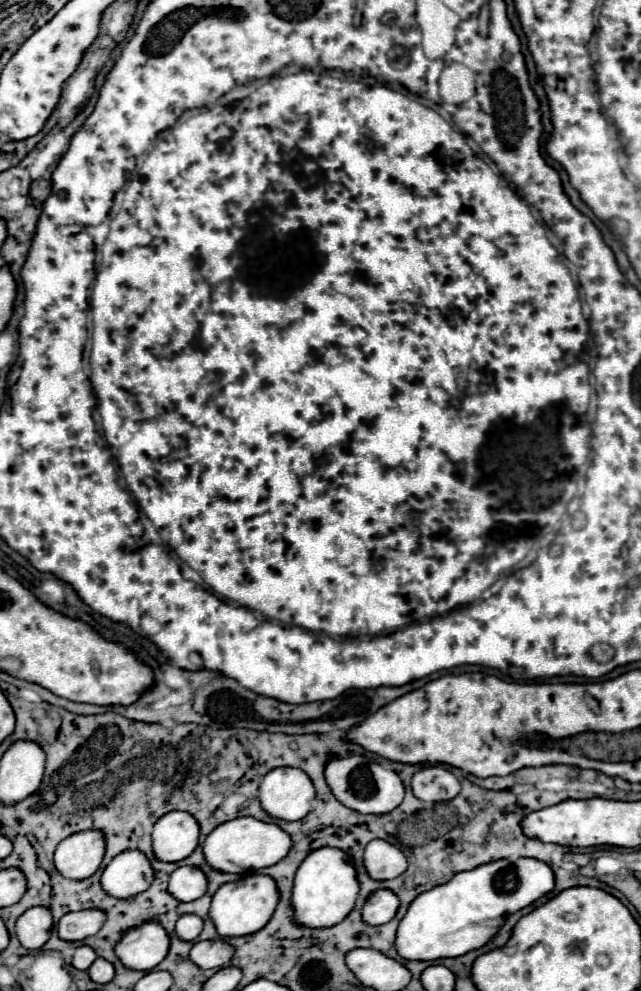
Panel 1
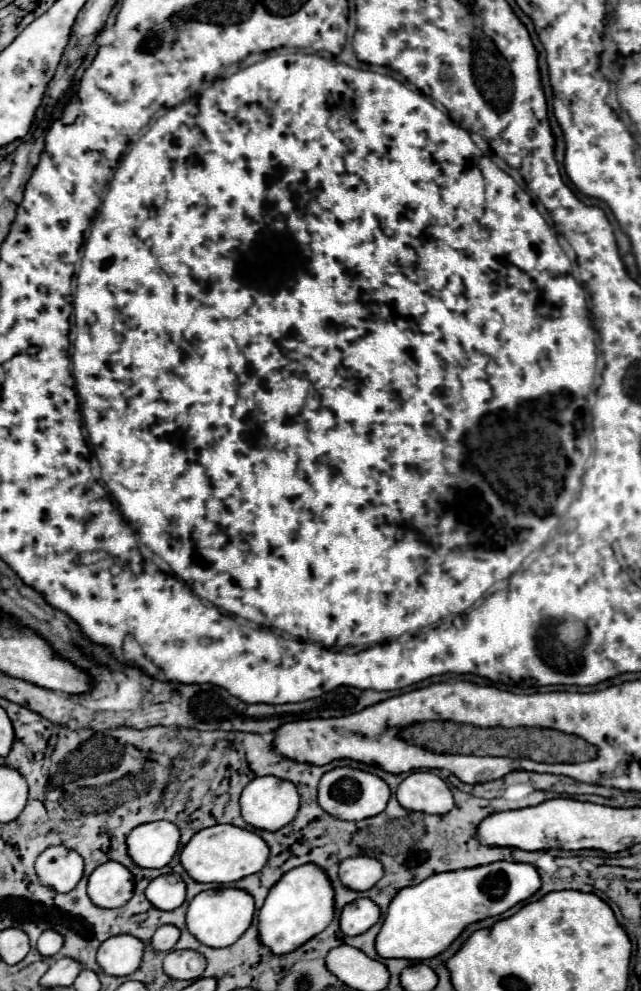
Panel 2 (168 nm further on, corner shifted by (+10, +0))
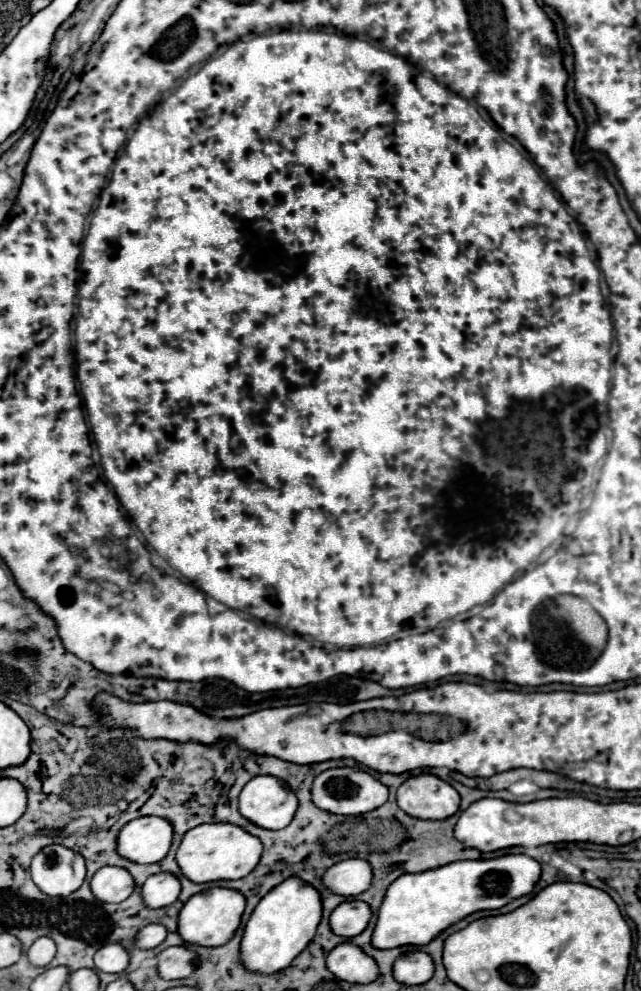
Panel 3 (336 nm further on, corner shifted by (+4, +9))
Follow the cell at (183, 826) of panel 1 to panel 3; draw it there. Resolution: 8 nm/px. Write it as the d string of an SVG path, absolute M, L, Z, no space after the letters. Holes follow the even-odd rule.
M139 817L127 823L117 837L119 855L135 863L161 861L173 843L173 825L163 817Z

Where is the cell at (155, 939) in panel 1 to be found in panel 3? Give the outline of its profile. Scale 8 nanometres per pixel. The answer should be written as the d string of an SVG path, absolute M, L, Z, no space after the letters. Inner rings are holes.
M121 943L103 945L95 953L95 967L105 973L121 973L129 965L129 951Z

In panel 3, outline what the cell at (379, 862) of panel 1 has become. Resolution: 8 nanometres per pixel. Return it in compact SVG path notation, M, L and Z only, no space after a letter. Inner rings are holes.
M349 857L327 869L323 883L337 895L359 895L369 889L373 879L373 869L365 859Z

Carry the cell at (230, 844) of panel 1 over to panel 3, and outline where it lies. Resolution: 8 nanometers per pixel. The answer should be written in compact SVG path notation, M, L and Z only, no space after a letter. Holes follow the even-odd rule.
M205 823L205 825L197 825L185 833L185 837L177 849L177 863L193 883L219 881L219 879L241 879L257 867L261 853L263 853L261 839L247 833L239 825Z

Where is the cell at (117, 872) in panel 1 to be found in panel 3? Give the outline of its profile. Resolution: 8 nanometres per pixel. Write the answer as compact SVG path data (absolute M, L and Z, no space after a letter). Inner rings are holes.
M107 865L93 875L91 891L103 903L121 903L135 891L135 881L127 869Z

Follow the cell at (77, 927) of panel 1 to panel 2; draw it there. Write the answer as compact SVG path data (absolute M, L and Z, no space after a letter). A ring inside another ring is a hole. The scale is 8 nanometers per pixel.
M53 930L43 932L41 938L39 938L39 942L37 942L37 950L45 958L55 956L61 950L61 946L63 946L63 936L57 934L57 932L53 932Z

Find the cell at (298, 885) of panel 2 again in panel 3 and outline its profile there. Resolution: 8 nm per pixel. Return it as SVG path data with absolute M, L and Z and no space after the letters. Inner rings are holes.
M299 877L285 879L283 883L273 887L251 913L241 941L243 963L247 963L249 971L259 971L265 975L289 967L289 963L313 939L321 917L323 901L319 891Z

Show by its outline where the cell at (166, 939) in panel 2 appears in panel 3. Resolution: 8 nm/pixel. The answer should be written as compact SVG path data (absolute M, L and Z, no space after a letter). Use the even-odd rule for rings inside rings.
M153 923L153 925L147 925L147 927L143 927L143 931L139 931L139 935L137 935L137 947L141 947L141 949L153 949L153 947L157 947L159 943L163 943L165 941L165 937L167 937L167 927L163 927L163 925L159 925L159 923Z

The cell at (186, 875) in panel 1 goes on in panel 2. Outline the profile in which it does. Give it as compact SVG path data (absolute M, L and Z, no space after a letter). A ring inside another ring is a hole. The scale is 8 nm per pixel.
M177 874L159 876L147 886L145 898L157 910L175 910L185 902L185 884Z

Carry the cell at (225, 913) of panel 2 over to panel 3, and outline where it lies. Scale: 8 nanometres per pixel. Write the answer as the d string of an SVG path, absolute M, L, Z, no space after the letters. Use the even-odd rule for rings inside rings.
M211 887L207 891L195 893L179 913L179 935L187 943L203 945L203 947L219 947L225 945L241 925L241 915L245 911L247 899L237 889L227 887Z

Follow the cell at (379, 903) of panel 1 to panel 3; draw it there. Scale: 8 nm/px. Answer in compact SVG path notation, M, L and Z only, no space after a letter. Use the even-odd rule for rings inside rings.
M343 901L329 917L331 929L341 937L359 935L371 919L371 907L365 901Z

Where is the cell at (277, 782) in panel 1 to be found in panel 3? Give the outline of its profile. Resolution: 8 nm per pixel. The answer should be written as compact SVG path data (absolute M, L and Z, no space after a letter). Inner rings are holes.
M273 775L253 777L239 795L239 811L263 829L283 829L297 811L297 795Z

